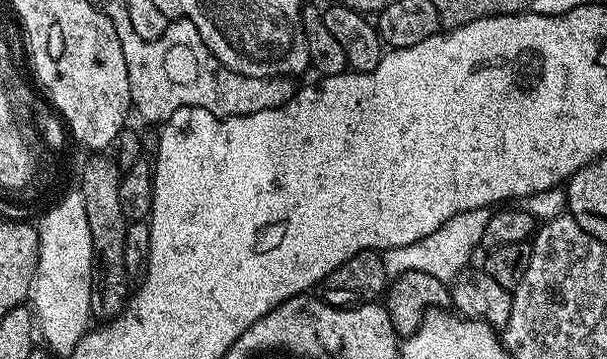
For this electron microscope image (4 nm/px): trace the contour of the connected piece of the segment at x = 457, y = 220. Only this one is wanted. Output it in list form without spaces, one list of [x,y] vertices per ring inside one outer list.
[[[479,208],[458,214],[446,222],[426,238],[414,242],[405,248],[389,248],[383,253],[386,274],[395,278],[407,272],[430,274],[433,278],[451,282],[469,267],[472,251],[481,247],[482,230],[486,230],[486,222],[490,215],[489,209]]]

